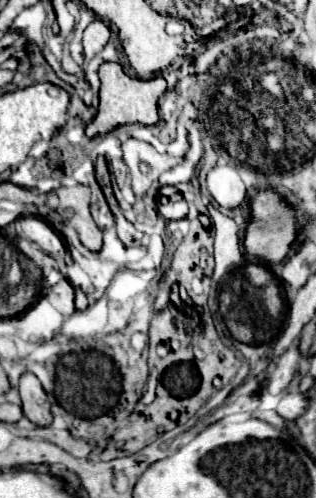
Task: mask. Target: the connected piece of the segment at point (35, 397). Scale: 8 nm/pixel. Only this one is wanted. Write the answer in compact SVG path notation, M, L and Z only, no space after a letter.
M27 372L21 376L19 394L21 394L21 402L23 402L23 414L31 422L35 422L39 426L45 426L51 422L51 402L35 374Z

